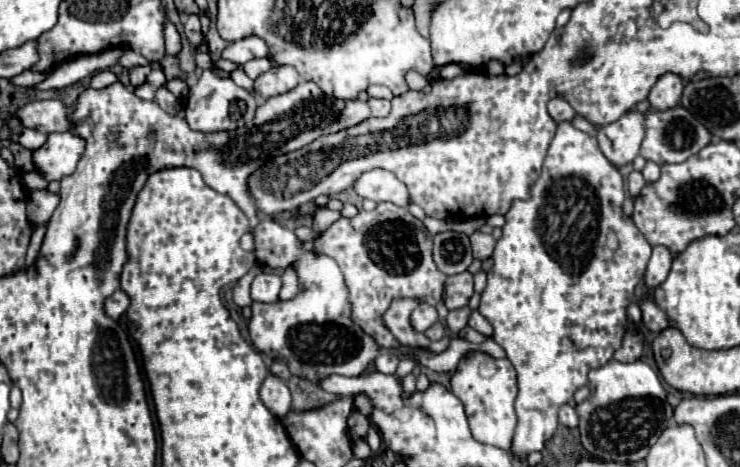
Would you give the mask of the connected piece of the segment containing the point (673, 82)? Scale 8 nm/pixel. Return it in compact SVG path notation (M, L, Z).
M664 74L658 78L658 82L652 86L648 100L652 104L654 110L662 110L662 108L672 108L674 104L678 104L680 94L682 94L682 78L678 74Z

